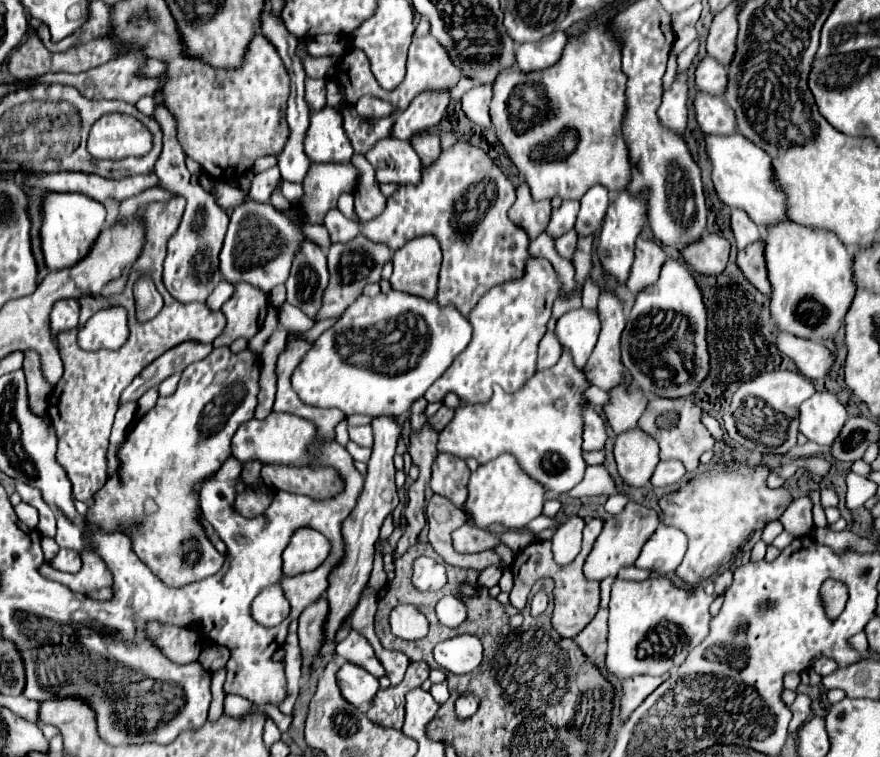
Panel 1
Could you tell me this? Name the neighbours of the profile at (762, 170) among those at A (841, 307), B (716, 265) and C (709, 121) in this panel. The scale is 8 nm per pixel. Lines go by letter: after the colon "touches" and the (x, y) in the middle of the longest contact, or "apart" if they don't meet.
A: touches (775, 224)
B: apart
C: touches (721, 134)

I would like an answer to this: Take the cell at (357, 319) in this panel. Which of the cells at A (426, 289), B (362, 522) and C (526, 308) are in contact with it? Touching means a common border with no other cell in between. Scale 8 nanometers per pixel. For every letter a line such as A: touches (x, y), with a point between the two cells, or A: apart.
A: touches (413, 294)
B: touches (383, 415)
C: touches (454, 357)

